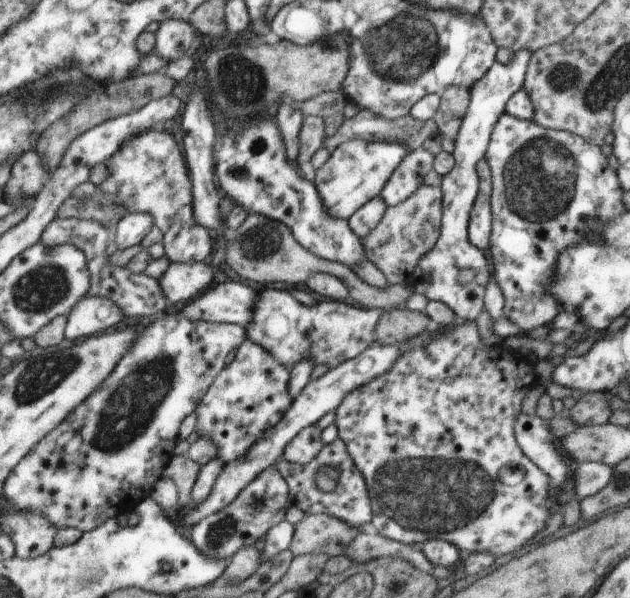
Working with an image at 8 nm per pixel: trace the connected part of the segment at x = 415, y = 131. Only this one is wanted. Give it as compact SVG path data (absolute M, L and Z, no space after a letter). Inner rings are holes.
M360 109L351 118L344 121L344 125L338 129L331 143L331 147L339 147L346 141L363 138L367 141L400 142L410 152L419 147L427 137L435 133L435 122L431 120L416 120L408 113L400 118L390 120L378 116L370 109Z

